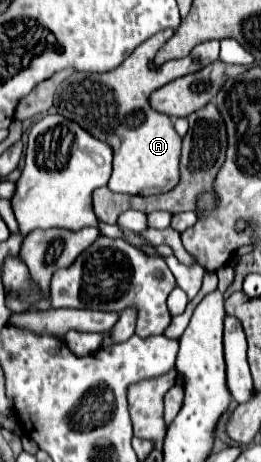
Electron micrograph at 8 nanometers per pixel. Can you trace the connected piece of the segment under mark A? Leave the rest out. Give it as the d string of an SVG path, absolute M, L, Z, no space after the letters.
M171 28L143 41L129 57L111 73L79 73L73 71L57 89L53 109L67 119L77 121L91 135L107 141L113 147L113 173L109 179L111 191L129 195L159 195L173 189L179 183L179 155L181 137L173 129L171 117L165 117L149 107L145 113L147 97L167 85L169 81L195 73L219 59L219 41L199 43L195 53L183 59L167 61L161 67L153 67L153 57L159 47L172 37Z

